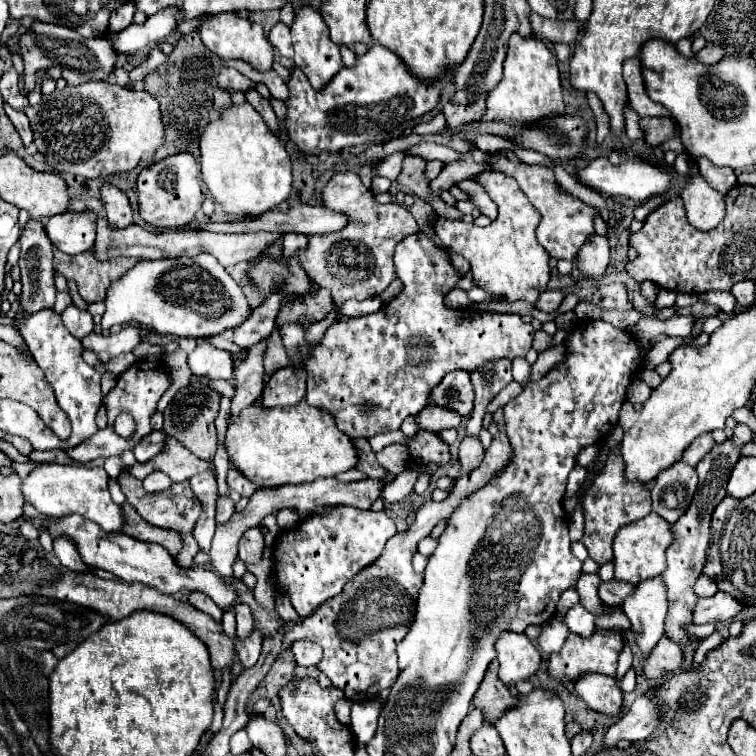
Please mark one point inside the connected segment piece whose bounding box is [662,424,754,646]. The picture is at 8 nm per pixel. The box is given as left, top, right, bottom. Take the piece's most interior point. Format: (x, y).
(686, 557)

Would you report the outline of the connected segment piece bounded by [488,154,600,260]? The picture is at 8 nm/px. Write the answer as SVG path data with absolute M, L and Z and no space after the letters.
M490 154L488 158L490 170L504 172L508 176L514 176L514 180L520 184L524 194L528 196L530 204L540 212L542 220L536 228L538 242L546 248L546 252L556 260L574 260L580 246L586 242L590 234L594 234L594 218L600 216L600 212L588 204L584 204L580 198L572 196L570 192L564 192L560 184L554 178L554 170L542 164L524 164L524 162L512 162L504 154Z

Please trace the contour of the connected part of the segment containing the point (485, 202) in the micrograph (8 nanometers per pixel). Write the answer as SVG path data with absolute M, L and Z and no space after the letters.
M464 180L458 184L462 192L468 194L468 200L480 210L480 214L486 214L488 218L494 218L494 202L490 202L490 196L486 194L486 190L482 188L482 184L478 184L478 180Z

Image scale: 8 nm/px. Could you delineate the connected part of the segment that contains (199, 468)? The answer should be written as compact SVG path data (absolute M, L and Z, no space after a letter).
M170 436L166 438L166 450L160 456L156 456L154 460L150 460L146 464L134 464L130 468L130 474L144 480L148 474L152 474L156 470L166 472L174 482L184 482L206 470L210 470L216 476L212 462L200 460L198 456L194 456L186 448L182 448L182 444L178 444L178 440L174 440Z

